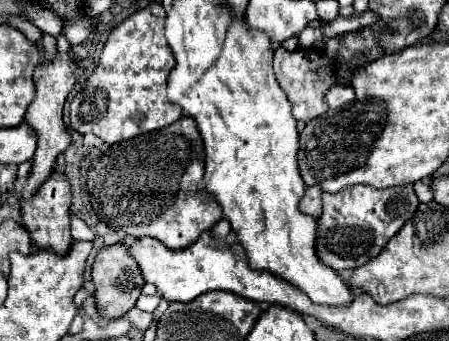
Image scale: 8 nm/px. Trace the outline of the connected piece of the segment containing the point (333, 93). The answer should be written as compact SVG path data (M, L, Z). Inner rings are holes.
M332 85L328 91L326 91L326 103L328 107L336 109L336 107L342 107L346 103L350 103L354 99L354 89L348 85Z

